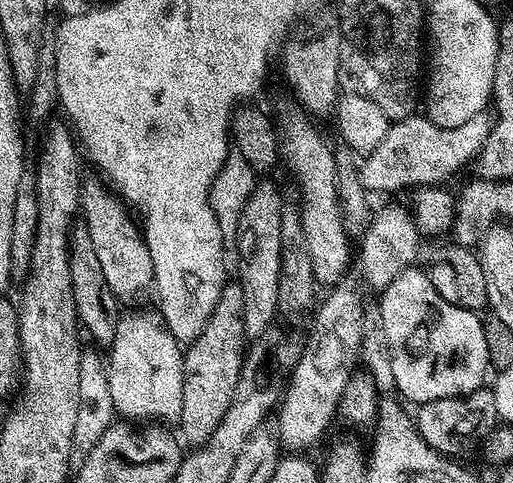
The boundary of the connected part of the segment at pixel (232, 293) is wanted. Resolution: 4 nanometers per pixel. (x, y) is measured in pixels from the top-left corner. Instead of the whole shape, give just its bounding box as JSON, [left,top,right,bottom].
[176,282,244,449]

